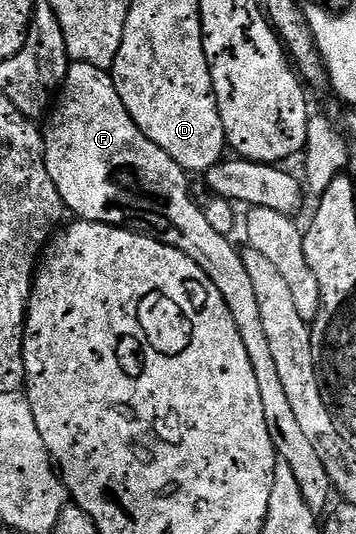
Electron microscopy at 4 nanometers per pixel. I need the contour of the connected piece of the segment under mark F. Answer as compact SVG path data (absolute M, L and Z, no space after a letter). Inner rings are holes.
M75 61L69 66L45 121L44 148L48 175L52 175L52 183L56 183L56 191L60 191L63 206L69 212L71 209L75 213L75 218L98 221L101 225L117 225L119 229L131 229L133 233L143 233L168 247L176 247L176 251L188 255L192 263L201 267L204 275L212 279L216 291L224 295L224 303L228 303L228 311L232 311L236 331L240 331L240 339L248 351L252 371L256 371L256 384L260 386L260 400L264 406L264 420L268 422L268 435L272 435L275 454L284 463L288 463L288 467L292 467L292 475L296 475L296 483L300 485L300 495L304 495L304 503L308 503L314 514L321 514L321 509L329 503L330 497L332 498L328 471L324 471L320 455L316 455L312 442L304 436L304 430L298 426L296 415L292 415L292 402L280 383L280 374L268 344L264 322L260 319L256 287L252 287L248 267L244 267L242 253L234 250L233 240L220 235L220 231L215 231L208 224L205 208L194 202L194 197L190 194L191 178L186 170L175 163L168 151L156 147L156 143L152 143L152 139L148 139L148 135L144 135L144 131L136 127L132 115L128 115L128 107L124 107L124 99L120 99L120 91L116 91L113 76L105 69L92 67L92 63Z

